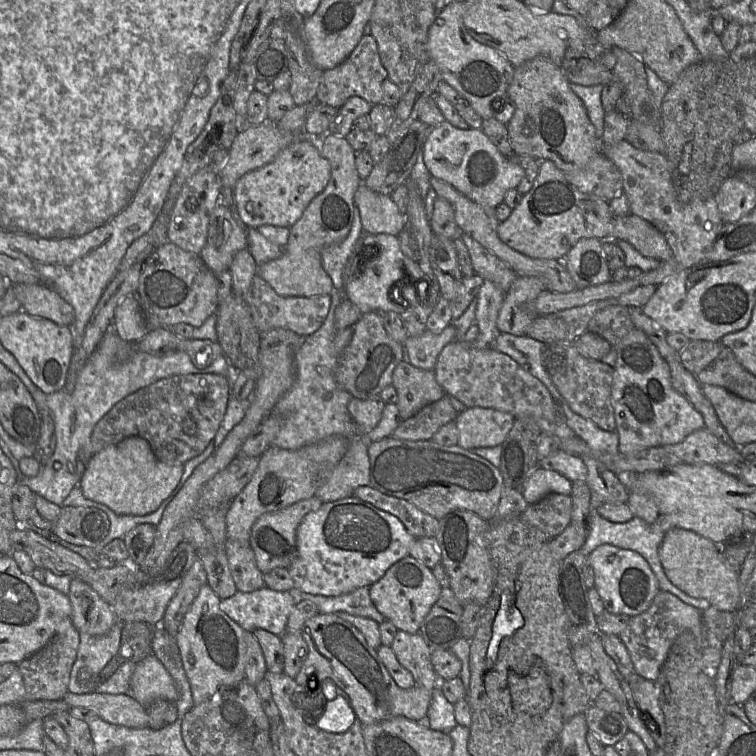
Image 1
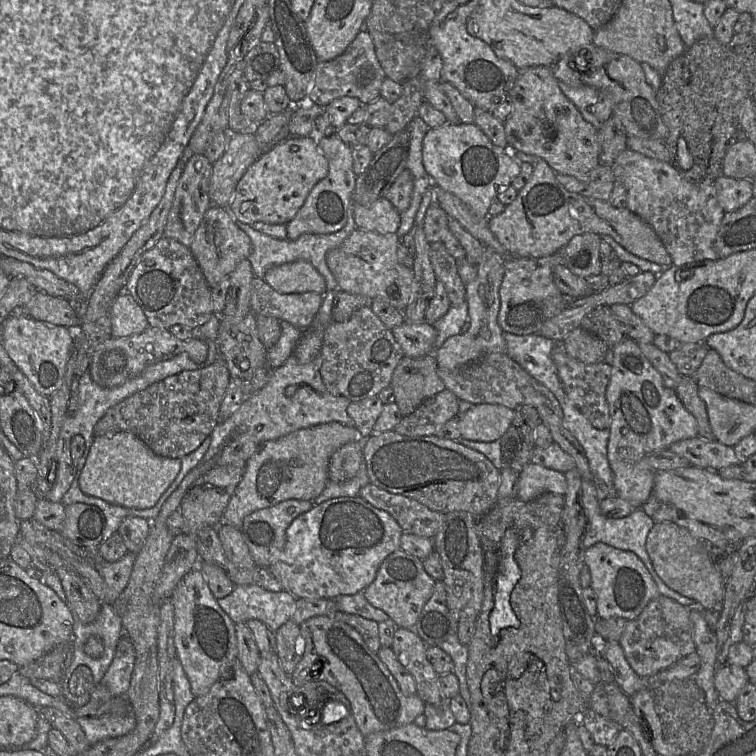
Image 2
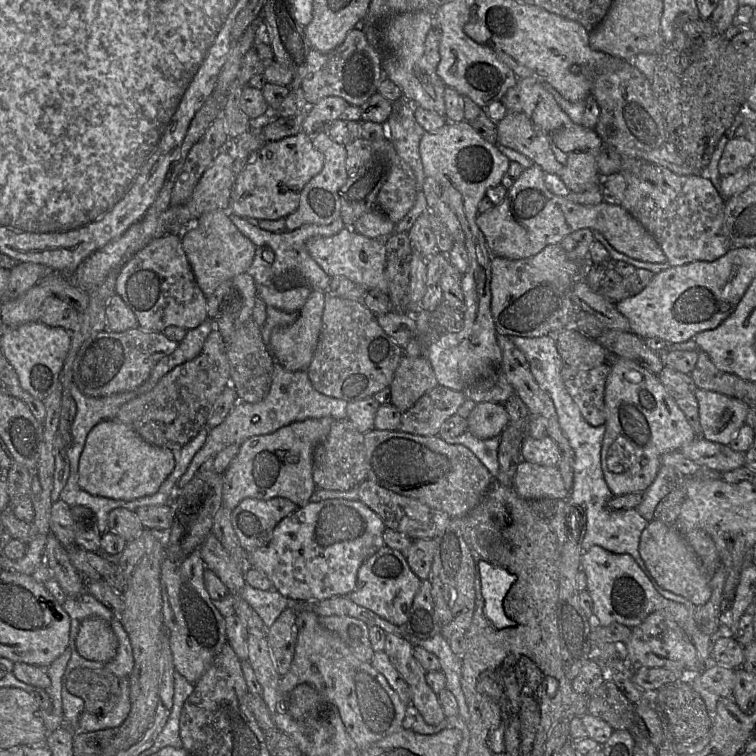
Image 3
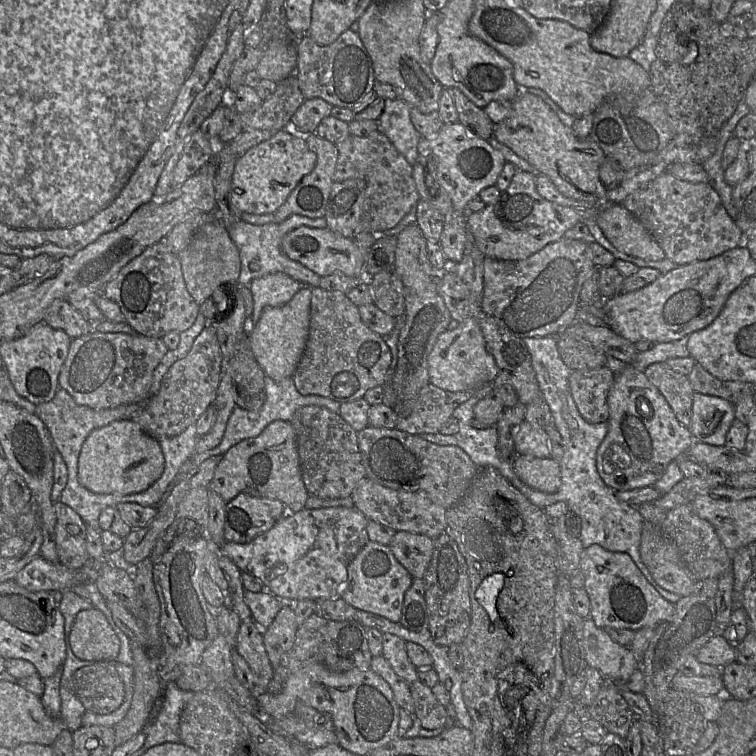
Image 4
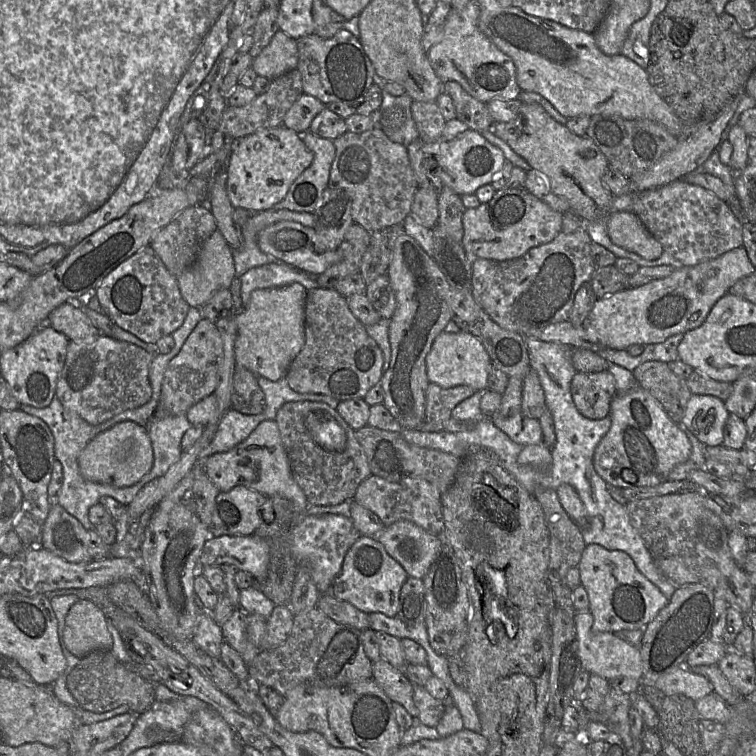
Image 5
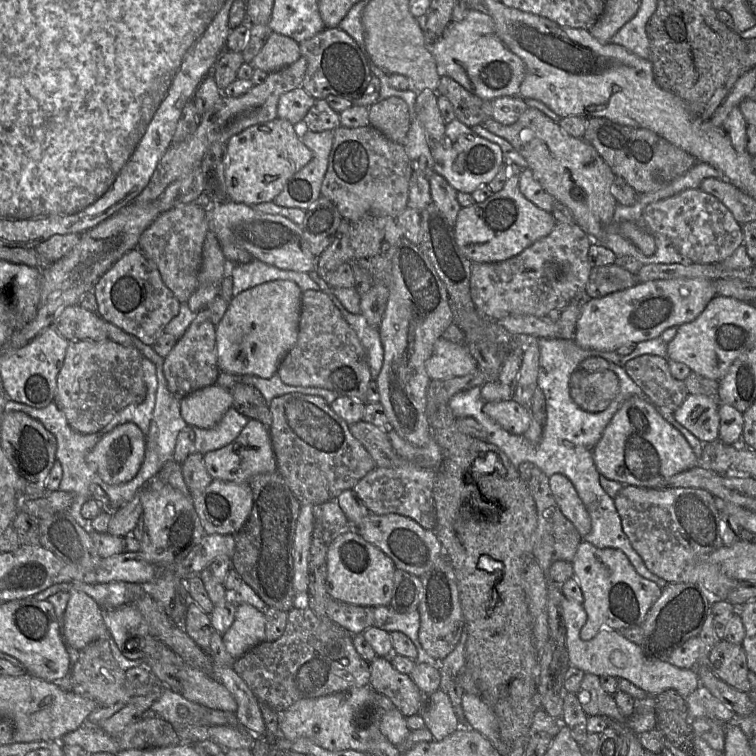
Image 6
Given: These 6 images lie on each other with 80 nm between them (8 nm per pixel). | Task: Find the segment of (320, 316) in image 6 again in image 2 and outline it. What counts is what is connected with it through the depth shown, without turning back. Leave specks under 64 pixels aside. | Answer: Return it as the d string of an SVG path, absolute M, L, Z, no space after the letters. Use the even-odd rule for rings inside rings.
M370 306L354 312L348 321L332 321L324 330L320 355L320 373L327 391L335 396L343 396L350 402L377 396L389 387L395 368L405 357L391 330L375 315Z

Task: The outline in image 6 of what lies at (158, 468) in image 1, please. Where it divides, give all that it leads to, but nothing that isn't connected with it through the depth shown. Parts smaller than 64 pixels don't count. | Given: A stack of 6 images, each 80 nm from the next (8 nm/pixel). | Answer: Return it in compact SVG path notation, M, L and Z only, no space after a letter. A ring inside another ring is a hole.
M132 422L115 426L104 434L86 457L88 465L97 472L101 480L108 485L119 485L131 481L139 472L144 461L146 436Z

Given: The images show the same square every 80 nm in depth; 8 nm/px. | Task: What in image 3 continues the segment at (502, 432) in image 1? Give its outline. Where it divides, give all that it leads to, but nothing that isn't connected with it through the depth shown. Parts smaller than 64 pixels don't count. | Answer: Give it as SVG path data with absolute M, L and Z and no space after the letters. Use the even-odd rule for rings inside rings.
M476 403L466 419L468 430L481 439L499 437L509 424L509 415L500 403Z

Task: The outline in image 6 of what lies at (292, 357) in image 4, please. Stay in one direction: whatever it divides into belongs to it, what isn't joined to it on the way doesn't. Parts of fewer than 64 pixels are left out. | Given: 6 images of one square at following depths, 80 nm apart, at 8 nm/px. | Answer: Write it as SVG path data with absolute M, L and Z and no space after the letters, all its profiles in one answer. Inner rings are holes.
M275 280L247 289L233 297L216 327L216 350L220 372L269 379L277 374L286 354L298 338L300 287L289 280Z

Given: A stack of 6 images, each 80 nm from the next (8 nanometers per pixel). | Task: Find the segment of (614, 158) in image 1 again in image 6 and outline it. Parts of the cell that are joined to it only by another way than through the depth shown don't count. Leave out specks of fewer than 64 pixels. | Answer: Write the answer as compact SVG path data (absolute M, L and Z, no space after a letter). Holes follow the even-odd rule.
M700 188L647 205L642 219L646 231L665 236L693 264L722 263L743 243L742 225L719 199Z

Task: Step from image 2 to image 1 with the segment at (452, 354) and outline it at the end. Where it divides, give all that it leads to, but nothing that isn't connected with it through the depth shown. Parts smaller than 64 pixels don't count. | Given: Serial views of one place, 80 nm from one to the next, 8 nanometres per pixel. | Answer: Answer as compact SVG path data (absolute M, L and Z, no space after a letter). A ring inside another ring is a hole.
M484 280L476 297L475 323L459 341L476 347L490 347L500 332L496 322L504 294L495 283Z

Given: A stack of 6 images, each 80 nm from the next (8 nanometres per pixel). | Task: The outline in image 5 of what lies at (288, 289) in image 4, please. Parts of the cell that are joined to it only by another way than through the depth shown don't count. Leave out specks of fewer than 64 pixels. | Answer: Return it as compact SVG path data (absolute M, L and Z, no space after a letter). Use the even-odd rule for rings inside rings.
M272 262L251 268L239 280L244 306L248 304L251 293L259 289L279 288L294 283L302 285L307 291L320 288L311 275L282 262Z

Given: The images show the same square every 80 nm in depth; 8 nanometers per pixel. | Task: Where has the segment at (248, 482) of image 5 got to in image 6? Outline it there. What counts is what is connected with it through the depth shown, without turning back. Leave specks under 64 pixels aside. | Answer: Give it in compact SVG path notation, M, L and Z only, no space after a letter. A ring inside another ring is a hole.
M250 419L239 436L230 444L204 455L206 470L213 479L247 482L255 475L277 471L270 430L260 421Z

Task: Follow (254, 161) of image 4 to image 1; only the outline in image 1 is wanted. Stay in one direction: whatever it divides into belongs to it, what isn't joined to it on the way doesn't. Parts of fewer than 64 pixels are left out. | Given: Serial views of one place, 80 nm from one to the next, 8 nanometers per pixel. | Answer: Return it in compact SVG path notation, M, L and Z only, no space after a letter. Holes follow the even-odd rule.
M300 138L270 163L242 176L234 185L234 210L251 228L263 225L290 228L330 179L330 164L319 152L317 139Z

